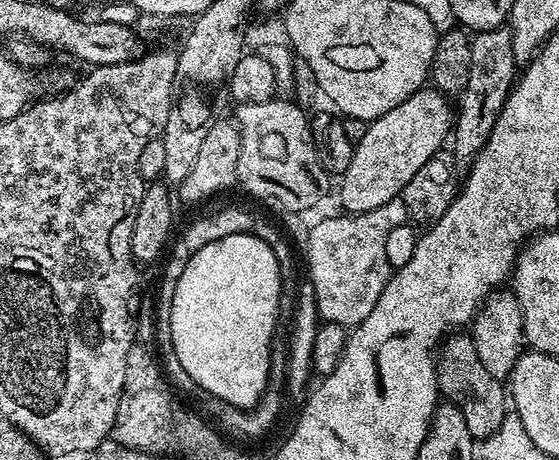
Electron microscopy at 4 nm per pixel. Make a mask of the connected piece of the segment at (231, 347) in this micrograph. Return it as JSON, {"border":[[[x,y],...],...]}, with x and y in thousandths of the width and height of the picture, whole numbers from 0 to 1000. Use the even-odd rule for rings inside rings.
{"border":[[[422,509],[420,513],[394,513],[388,522],[381,522],[372,535],[365,535],[365,543],[358,543],[343,563],[336,570],[336,578],[329,578],[329,596],[322,596],[322,613],[315,613],[315,630],[308,639],[308,743],[302,754],[311,763],[311,774],[318,780],[318,791],[356,835],[367,850],[367,859],[385,861],[386,865],[399,867],[401,874],[411,876],[415,885],[426,887],[453,887],[454,876],[460,874],[469,861],[469,850],[476,846],[476,824],[481,813],[481,783],[483,783],[483,746],[487,743],[488,717],[497,709],[497,659],[504,646],[504,607],[501,604],[501,587],[497,585],[497,572],[494,570],[494,552],[485,539],[474,530],[465,517],[456,513],[444,513],[440,509]]]}

